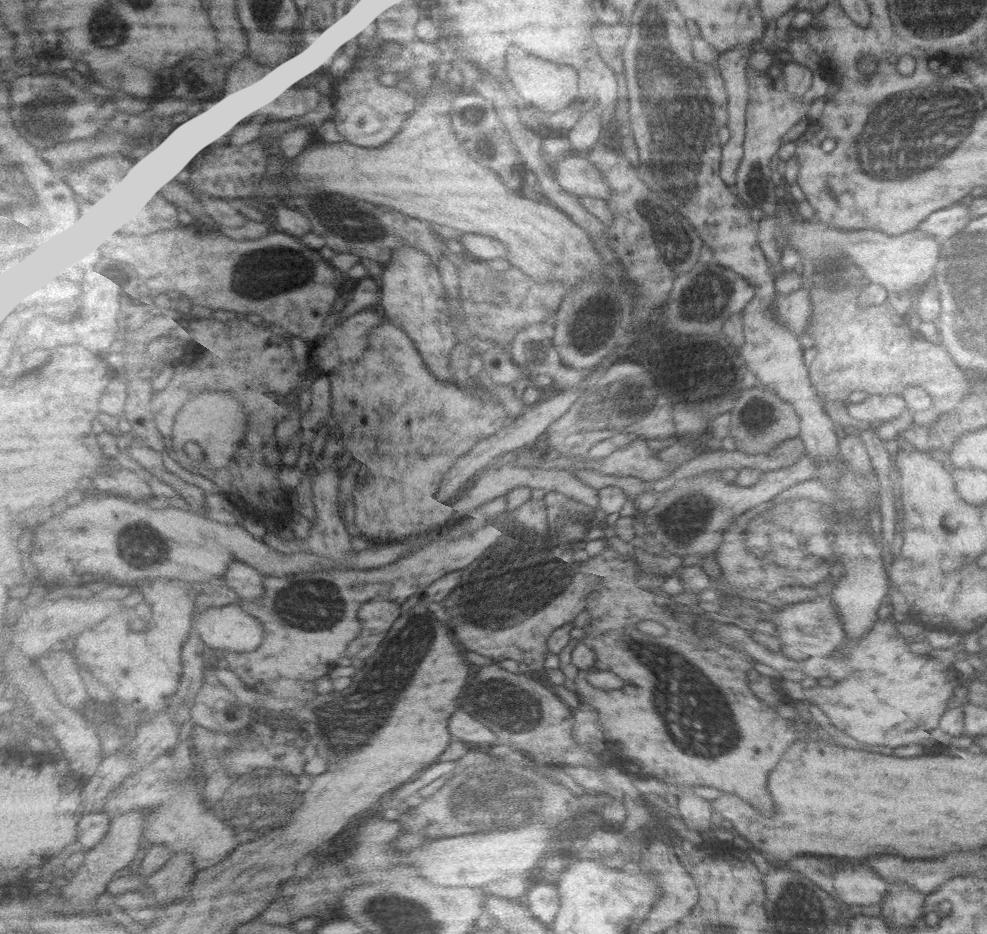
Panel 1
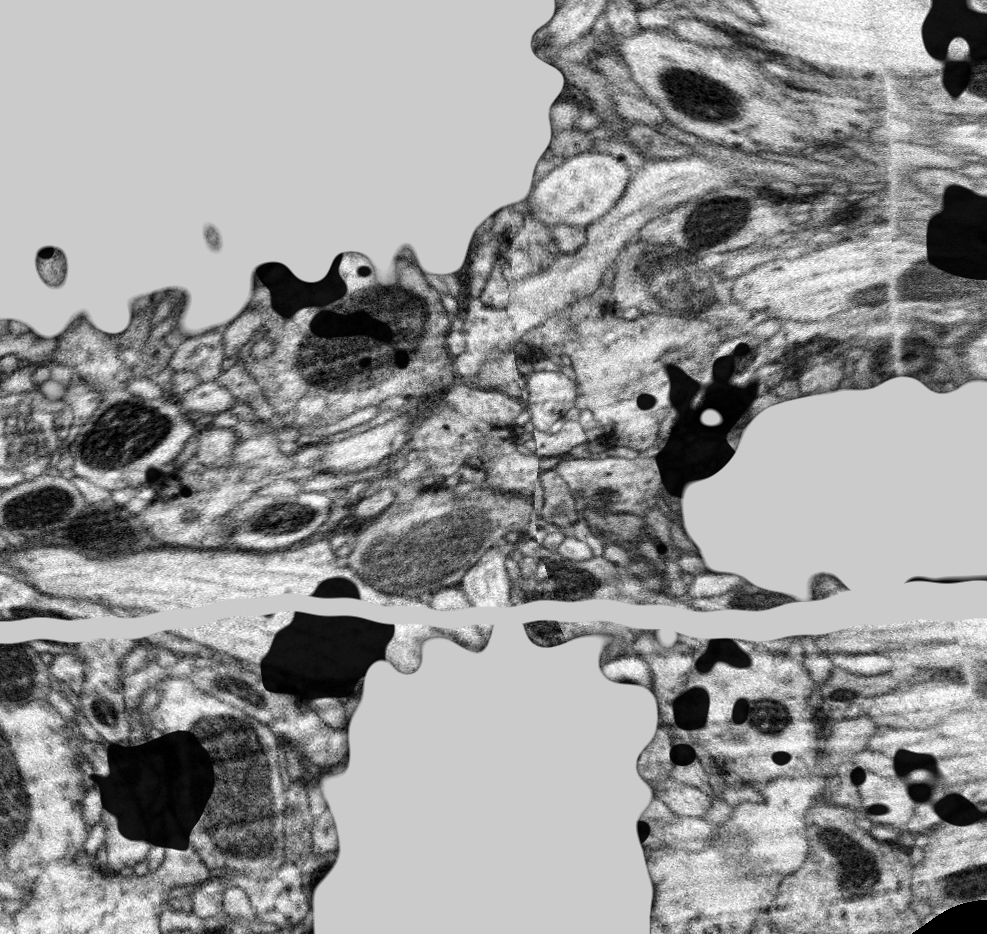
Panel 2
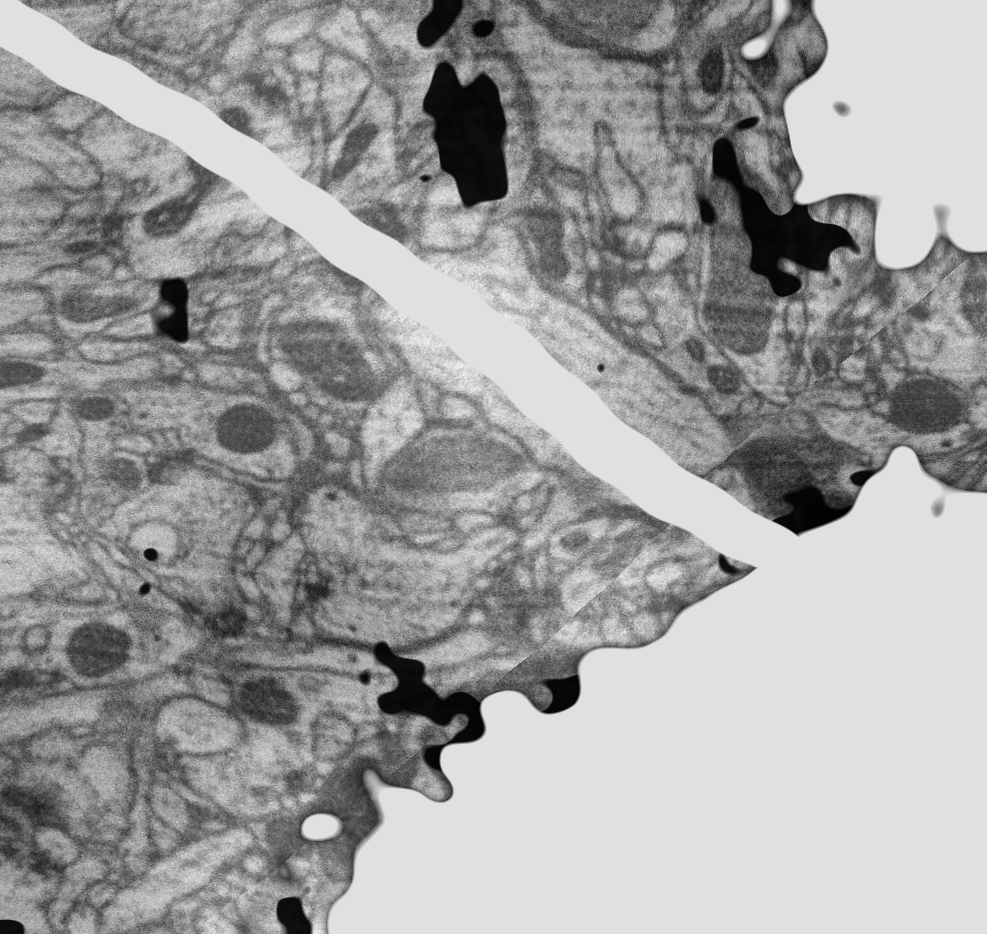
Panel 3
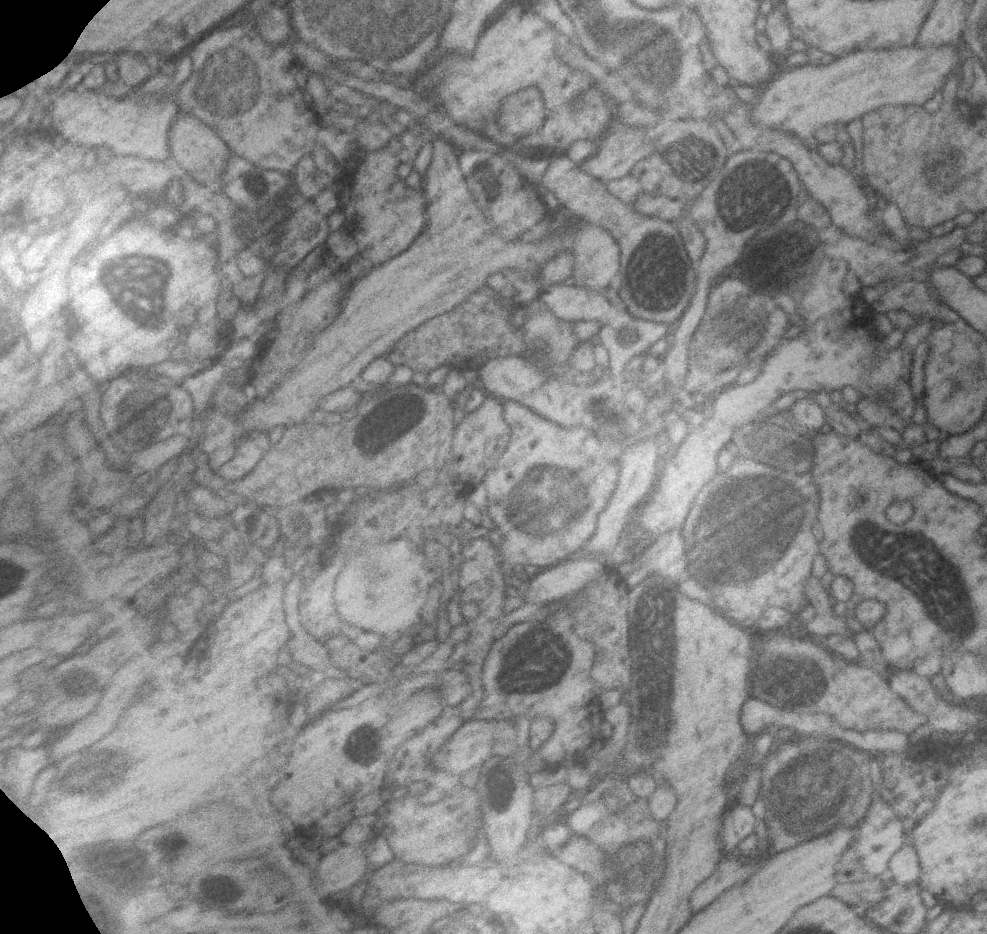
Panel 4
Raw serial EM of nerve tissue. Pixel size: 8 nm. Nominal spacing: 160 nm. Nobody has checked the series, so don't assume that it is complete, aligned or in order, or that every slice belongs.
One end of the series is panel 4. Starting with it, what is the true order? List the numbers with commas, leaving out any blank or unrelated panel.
4, 1, 3, 2

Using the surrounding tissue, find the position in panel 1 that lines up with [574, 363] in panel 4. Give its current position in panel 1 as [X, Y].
[477, 340]

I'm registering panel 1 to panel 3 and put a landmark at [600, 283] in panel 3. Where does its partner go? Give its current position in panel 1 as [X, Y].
[526, 159]

